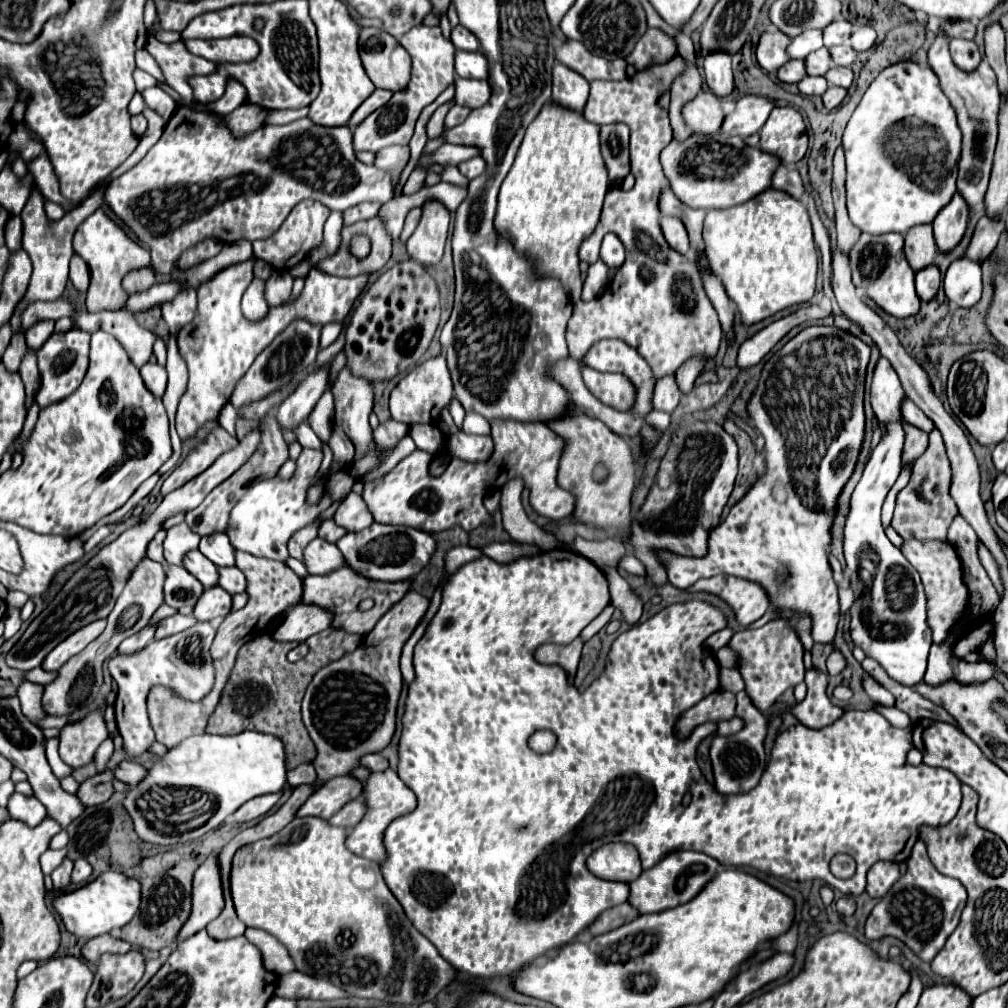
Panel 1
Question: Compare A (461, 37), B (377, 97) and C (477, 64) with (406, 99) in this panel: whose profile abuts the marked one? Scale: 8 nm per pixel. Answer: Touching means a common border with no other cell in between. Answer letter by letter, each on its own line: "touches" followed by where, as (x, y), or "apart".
A: touches (453, 44)
B: touches (372, 112)
C: touches (453, 64)

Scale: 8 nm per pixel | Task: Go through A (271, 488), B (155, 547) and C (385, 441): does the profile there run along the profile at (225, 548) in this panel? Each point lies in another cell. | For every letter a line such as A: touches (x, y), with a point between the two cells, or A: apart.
A: touches (229, 540)
B: apart
C: apart

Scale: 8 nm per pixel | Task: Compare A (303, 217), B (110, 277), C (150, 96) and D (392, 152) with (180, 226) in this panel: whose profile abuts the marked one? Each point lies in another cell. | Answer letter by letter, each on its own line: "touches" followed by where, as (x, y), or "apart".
A: touches (290, 212)
B: touches (145, 248)
C: touches (173, 115)
D: touches (386, 171)

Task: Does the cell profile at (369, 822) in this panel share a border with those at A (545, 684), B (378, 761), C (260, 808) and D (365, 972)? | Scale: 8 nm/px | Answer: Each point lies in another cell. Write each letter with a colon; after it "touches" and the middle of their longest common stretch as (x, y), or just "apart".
A: touches (399, 815)
B: touches (380, 770)
C: apart
D: touches (355, 853)

